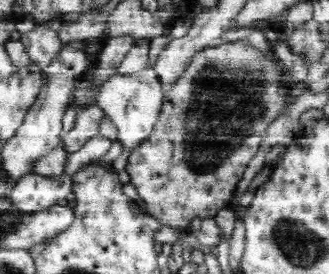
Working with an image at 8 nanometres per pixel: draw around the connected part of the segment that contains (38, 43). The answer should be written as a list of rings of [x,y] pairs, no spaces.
[[[41,25],[17,35],[17,38],[22,42],[31,63],[37,64],[42,70],[46,70],[58,57],[63,44],[55,31]]]

